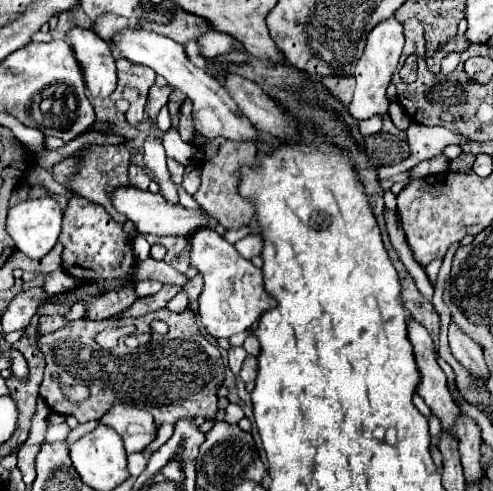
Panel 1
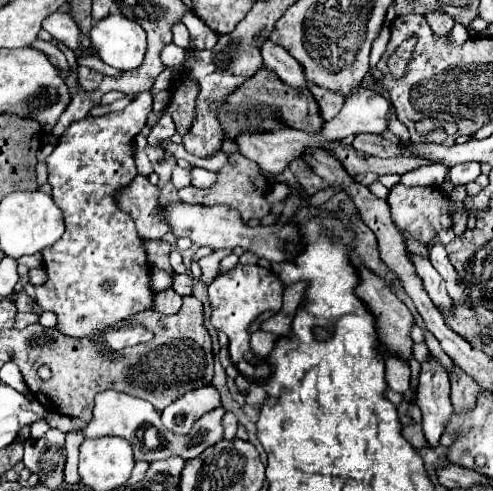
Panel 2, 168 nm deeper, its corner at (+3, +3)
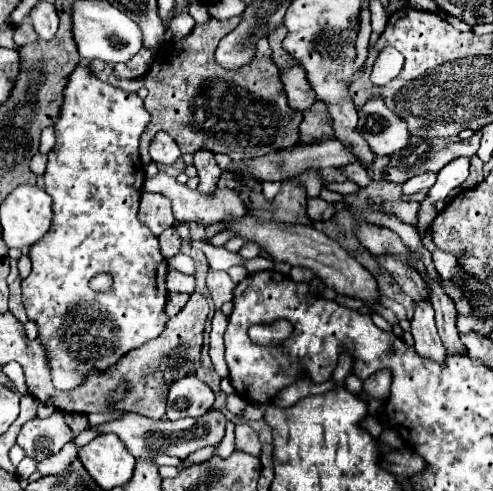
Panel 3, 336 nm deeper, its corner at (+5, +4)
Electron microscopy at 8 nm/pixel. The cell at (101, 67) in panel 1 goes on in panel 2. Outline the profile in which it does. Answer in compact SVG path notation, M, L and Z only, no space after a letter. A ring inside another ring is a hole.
M56 11L42 21L42 27L52 35L54 41L70 47L72 51L78 51L78 25L72 21L72 17L64 11Z

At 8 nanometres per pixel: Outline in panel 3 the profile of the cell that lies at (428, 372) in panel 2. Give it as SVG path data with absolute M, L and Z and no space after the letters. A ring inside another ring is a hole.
M428 302L416 304L414 308L414 318L412 318L412 336L414 336L414 348L418 356L430 358L438 364L444 364L444 346L440 342L436 324L434 324L434 312Z

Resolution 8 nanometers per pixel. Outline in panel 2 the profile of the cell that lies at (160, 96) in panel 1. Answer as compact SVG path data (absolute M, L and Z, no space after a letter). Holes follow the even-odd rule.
M140 93L134 101L130 101L128 109L120 113L110 113L93 117L88 115L82 121L70 123L70 127L60 135L52 155L46 159L48 163L48 183L52 185L52 199L64 213L66 233L62 239L50 249L42 251L44 271L48 275L44 285L28 283L24 290L44 311L52 311L58 317L56 329L74 339L90 339L94 343L104 345L104 349L120 351L124 347L146 343L154 337L144 327L138 325L114 325L118 321L128 321L132 315L142 313L154 307L154 293L150 289L150 263L146 259L146 249L142 237L138 237L136 225L128 213L118 207L116 195L120 189L130 185L136 171L134 161L134 137L146 125L146 117L152 111L152 95ZM104 281L112 281L110 287L102 287Z

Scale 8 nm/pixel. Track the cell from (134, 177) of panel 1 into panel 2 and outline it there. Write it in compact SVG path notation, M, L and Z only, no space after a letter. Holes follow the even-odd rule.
M136 151L136 165L138 165L138 173L140 175L150 175L154 169L152 169L152 163L150 159L146 157L144 151Z

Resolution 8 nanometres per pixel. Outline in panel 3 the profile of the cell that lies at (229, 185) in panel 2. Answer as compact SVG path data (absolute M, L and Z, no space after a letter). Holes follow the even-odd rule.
M156 174L152 180L144 182L144 190L160 192L160 194L168 196L172 200L172 210L174 210L174 216L178 222L194 220L194 222L208 226L208 224L218 224L228 218L242 218L246 214L246 206L244 206L240 192L230 190L230 188L216 188L212 194L188 194L188 186L178 184L174 178L170 178L166 174ZM148 184L150 184L150 188L148 188Z

